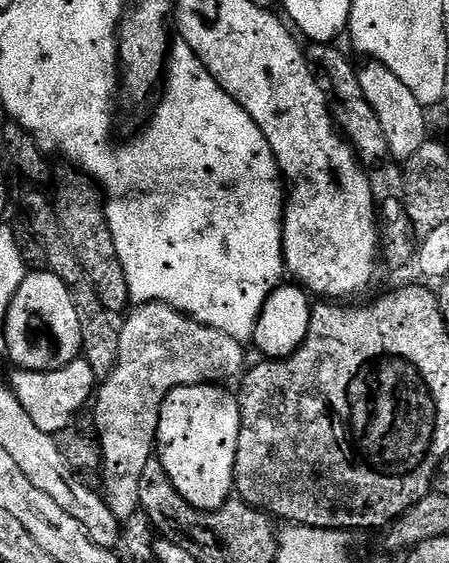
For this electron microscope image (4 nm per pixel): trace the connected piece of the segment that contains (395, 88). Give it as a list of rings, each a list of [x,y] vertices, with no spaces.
[[[373,60],[367,61],[365,64],[366,67],[358,70],[364,100],[368,100],[372,112],[376,112],[376,120],[380,120],[380,129],[384,132],[389,157],[395,163],[404,164],[409,158],[416,156],[416,152],[420,152],[420,148],[428,140],[428,134],[426,134],[427,111],[422,103],[412,96],[412,92],[408,92],[408,88],[404,88],[402,81],[390,73],[385,66],[379,66]]]

